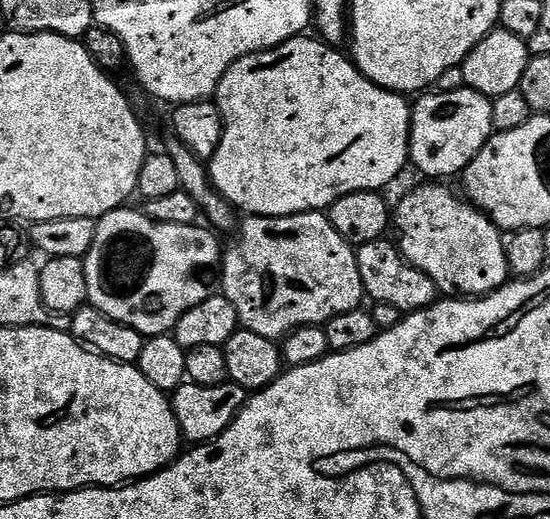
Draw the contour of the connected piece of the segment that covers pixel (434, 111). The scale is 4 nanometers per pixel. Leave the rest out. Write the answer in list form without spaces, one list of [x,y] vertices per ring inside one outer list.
[[[463,86],[458,91],[422,94],[416,102],[412,104],[413,120],[409,134],[412,166],[417,166],[429,181],[449,181],[452,175],[460,176],[495,133],[491,121],[492,98]]]

